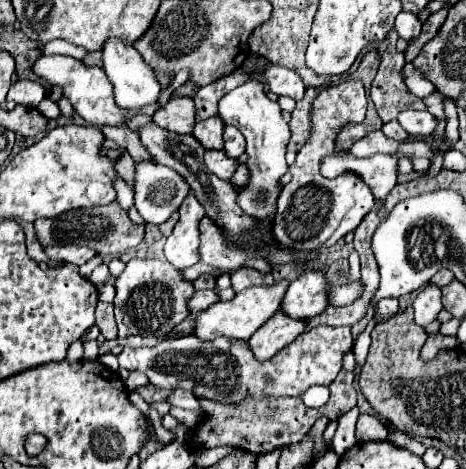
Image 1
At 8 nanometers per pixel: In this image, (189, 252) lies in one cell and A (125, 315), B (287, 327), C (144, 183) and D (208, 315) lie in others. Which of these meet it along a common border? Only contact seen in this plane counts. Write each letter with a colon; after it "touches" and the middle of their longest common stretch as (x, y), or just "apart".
A: touches (171, 263)
B: apart
C: touches (183, 200)
D: apart

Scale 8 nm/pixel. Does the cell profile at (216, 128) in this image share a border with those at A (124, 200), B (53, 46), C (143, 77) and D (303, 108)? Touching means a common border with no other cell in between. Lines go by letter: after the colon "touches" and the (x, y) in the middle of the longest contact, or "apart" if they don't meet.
A: apart
B: apart
C: apart
D: apart

